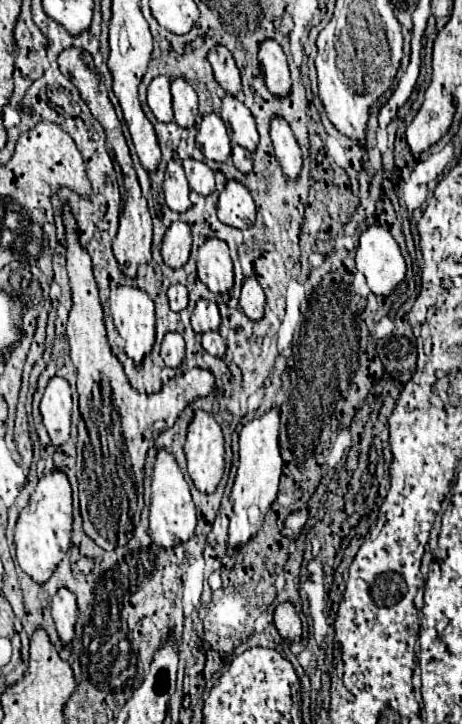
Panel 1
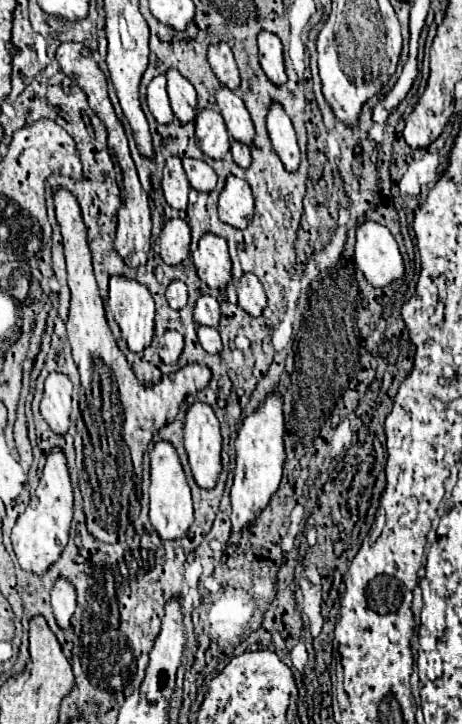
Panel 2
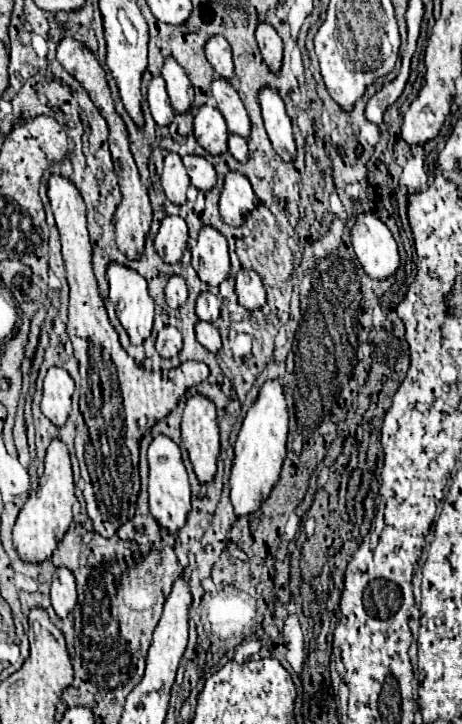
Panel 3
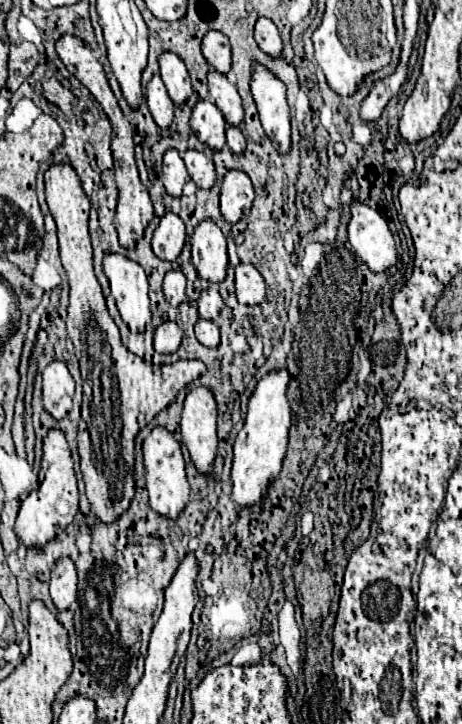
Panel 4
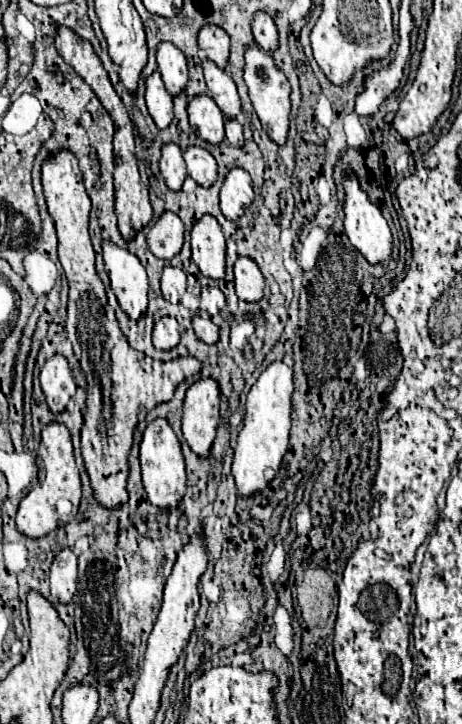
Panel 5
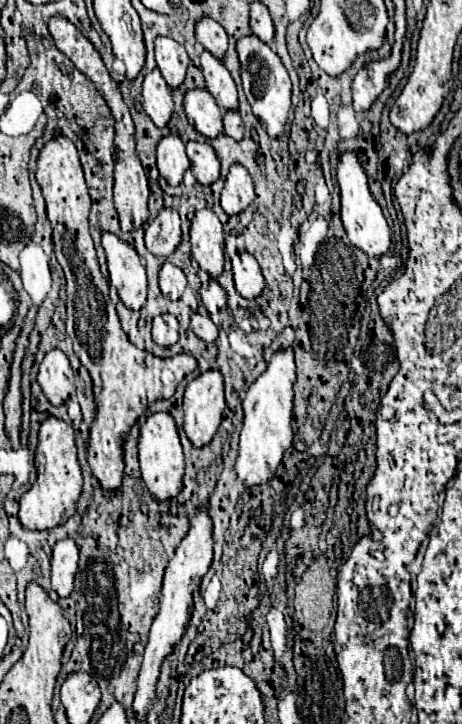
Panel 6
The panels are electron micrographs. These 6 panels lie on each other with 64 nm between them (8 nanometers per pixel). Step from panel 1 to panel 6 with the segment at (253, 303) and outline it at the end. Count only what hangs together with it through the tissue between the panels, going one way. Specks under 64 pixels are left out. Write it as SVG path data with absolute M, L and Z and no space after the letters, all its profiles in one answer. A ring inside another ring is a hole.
M238 252L232 258L232 272L234 272L236 290L240 296L244 298L260 296L264 288L264 276L260 272L256 258L250 252Z

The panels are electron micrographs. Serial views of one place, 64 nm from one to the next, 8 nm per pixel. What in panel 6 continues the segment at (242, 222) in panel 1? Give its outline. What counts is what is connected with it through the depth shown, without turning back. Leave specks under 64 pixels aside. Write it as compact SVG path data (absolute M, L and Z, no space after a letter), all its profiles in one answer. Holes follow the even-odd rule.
M232 164L222 190L222 210L226 214L240 214L254 200L254 182L242 164Z

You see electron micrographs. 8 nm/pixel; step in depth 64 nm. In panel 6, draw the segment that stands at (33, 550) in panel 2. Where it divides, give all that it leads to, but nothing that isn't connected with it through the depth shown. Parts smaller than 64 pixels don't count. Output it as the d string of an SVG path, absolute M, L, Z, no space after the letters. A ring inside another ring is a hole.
M48 416L38 432L36 448L36 470L38 478L32 488L20 498L18 520L30 530L48 530L66 522L76 508L76 500L82 492L82 474L76 458L74 428L56 416Z

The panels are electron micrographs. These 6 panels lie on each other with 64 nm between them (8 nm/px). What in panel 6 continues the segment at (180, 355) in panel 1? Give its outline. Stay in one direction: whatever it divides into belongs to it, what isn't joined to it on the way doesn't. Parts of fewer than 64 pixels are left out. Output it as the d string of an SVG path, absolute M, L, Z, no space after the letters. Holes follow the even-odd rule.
M160 314L152 322L152 338L160 346L170 346L178 340L178 320L172 314Z

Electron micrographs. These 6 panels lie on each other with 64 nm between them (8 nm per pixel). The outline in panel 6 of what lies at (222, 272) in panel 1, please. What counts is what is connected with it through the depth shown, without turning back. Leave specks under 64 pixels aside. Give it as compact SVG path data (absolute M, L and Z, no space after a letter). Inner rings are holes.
M198 210L190 226L192 256L210 276L220 276L224 268L224 230L218 216L210 210Z

